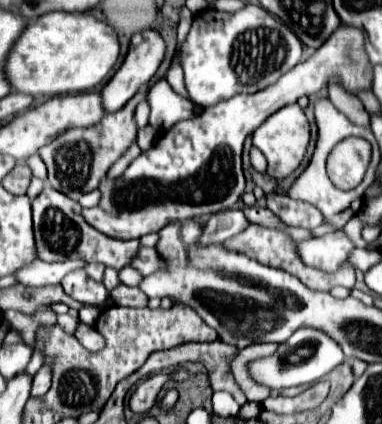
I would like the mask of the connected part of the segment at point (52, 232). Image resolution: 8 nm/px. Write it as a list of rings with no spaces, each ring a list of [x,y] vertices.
[[[46,185],[38,197],[32,199],[34,213],[34,235],[38,259],[42,261],[64,261],[64,259],[82,259],[82,261],[98,261],[106,267],[122,269],[130,265],[130,261],[140,251],[140,239],[114,239],[108,237],[94,227],[90,227],[82,217],[80,203],[68,199],[64,193]]]

